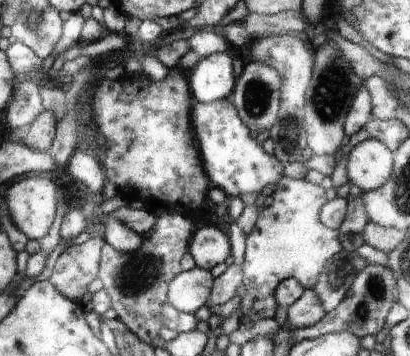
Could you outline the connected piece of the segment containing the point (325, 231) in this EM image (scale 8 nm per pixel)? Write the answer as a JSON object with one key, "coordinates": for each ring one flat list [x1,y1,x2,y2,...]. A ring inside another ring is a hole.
{"coordinates":[[291,177,281,178,281,184,273,192,273,204,269,208,264,208,261,218,255,222,253,230,247,236,247,246,245,250,243,268,243,284,245,294,243,294,240,308,242,310,241,323,255,324,265,318,275,316,277,308,277,288,283,279,296,278,313,288,318,283,319,275,326,268,326,264,331,258,342,251,342,233,338,230,327,227,322,223,321,210,328,201,325,197,325,189,321,185,312,184,305,179,293,179]]}

